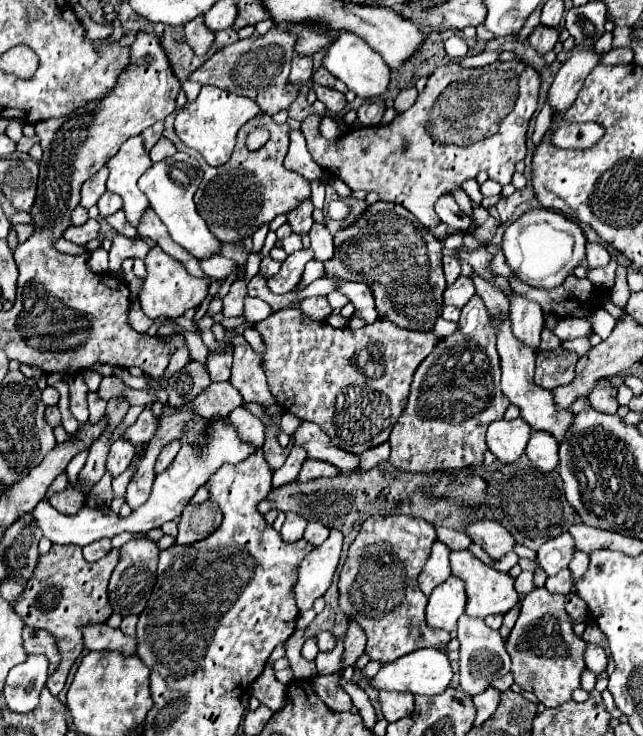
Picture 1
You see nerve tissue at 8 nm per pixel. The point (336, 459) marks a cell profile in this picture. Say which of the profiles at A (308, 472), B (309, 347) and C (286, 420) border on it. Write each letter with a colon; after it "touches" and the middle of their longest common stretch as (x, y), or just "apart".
A: touches (326, 462)
B: touches (330, 437)
C: touches (297, 427)

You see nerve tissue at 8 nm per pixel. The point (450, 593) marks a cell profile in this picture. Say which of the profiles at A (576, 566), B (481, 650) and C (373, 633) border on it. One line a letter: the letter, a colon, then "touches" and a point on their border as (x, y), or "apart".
A: apart
B: touches (457, 621)
C: touches (426, 621)

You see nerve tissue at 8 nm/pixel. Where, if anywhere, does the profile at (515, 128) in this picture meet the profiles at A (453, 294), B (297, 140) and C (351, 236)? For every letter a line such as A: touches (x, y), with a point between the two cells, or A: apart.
A: apart
B: touches (308, 150)
C: touches (408, 210)

